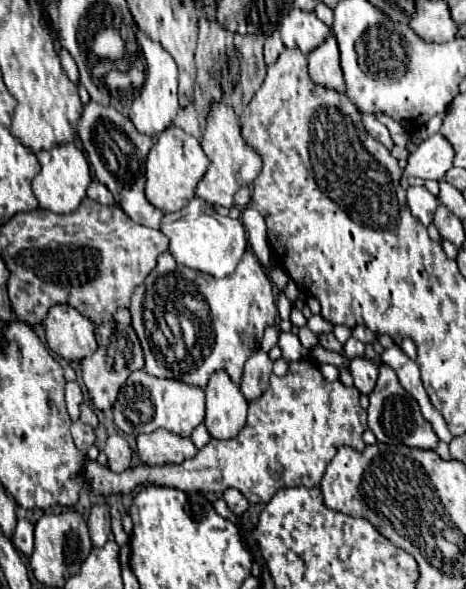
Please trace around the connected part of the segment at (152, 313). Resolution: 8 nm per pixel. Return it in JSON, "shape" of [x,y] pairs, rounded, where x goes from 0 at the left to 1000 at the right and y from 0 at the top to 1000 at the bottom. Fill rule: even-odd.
{"shape":[[[352,428],[339,435],[335,455],[313,469],[305,486],[292,489],[279,513],[279,530],[288,533],[283,553],[292,557],[292,567],[309,587],[309,628],[326,638],[373,642],[425,659],[438,659],[451,638],[468,628],[489,632],[498,649],[515,652],[524,615],[549,594],[558,594],[567,557],[588,553],[597,533],[584,482],[545,428],[524,428],[511,462],[481,472],[455,472],[446,465],[403,458],[399,452],[386,452],[365,428]],[[399,499],[416,503],[425,513],[442,513],[446,520],[446,540],[429,547],[433,557],[425,560],[421,581],[408,594],[386,584],[373,567],[365,567],[365,557],[352,547],[356,523],[373,523],[373,513],[399,509]],[[343,516],[352,520],[348,533]]]}

